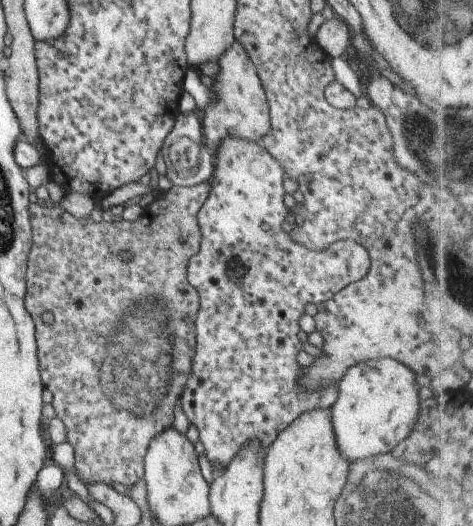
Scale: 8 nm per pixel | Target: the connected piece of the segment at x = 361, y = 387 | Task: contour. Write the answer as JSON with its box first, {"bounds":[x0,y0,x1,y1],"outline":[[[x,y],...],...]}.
{"bounds":[330,357,429,462],"outline":[[[390,357],[352,365],[337,382],[336,400],[330,407],[339,453],[349,462],[390,453],[411,433],[419,414],[421,396],[429,389],[412,369]]]}

